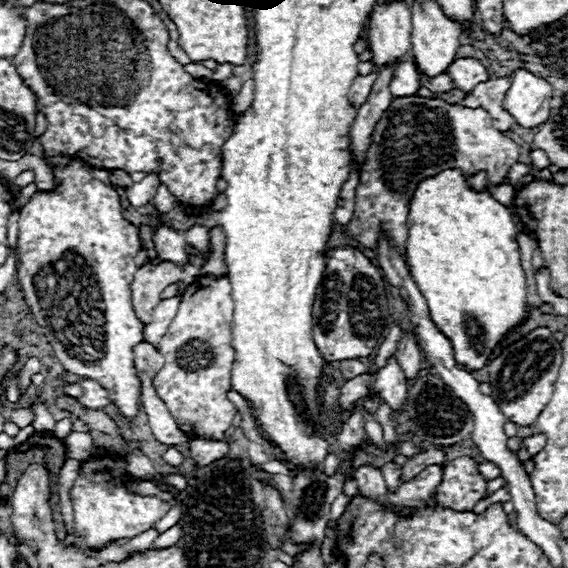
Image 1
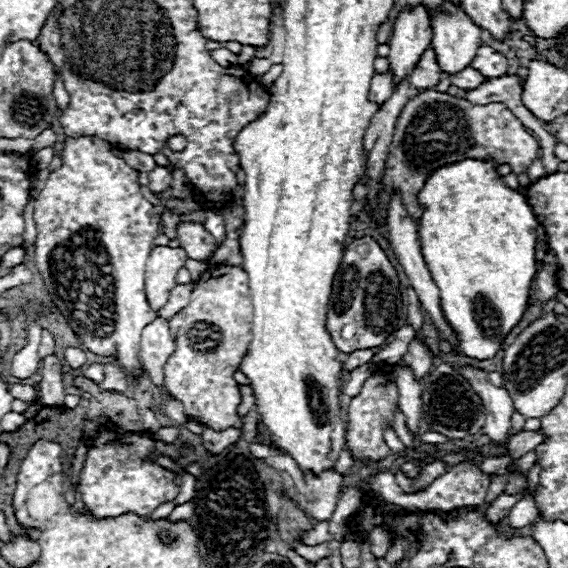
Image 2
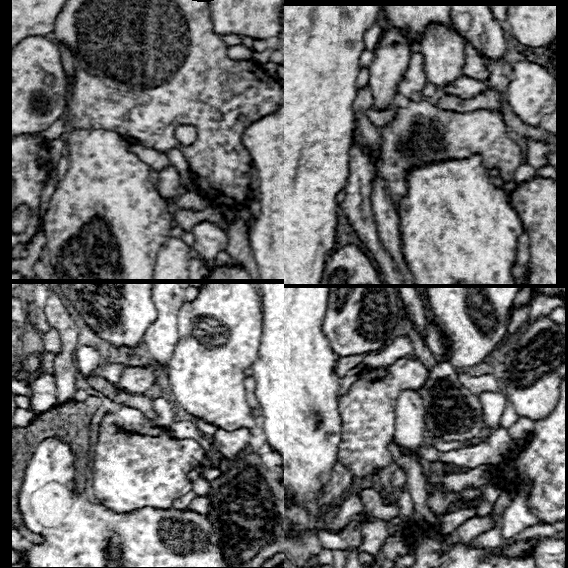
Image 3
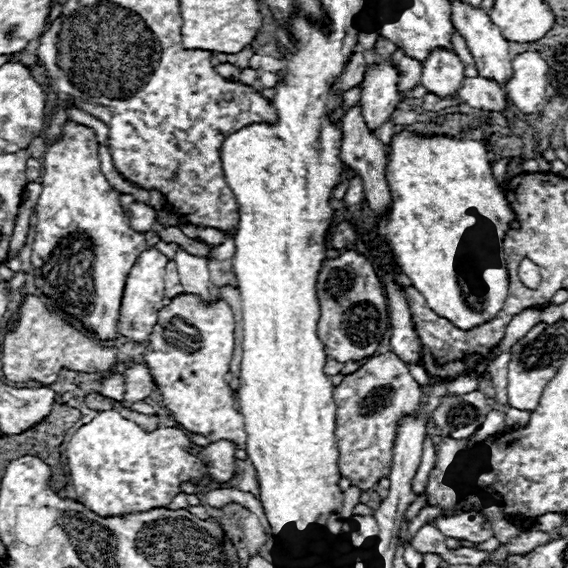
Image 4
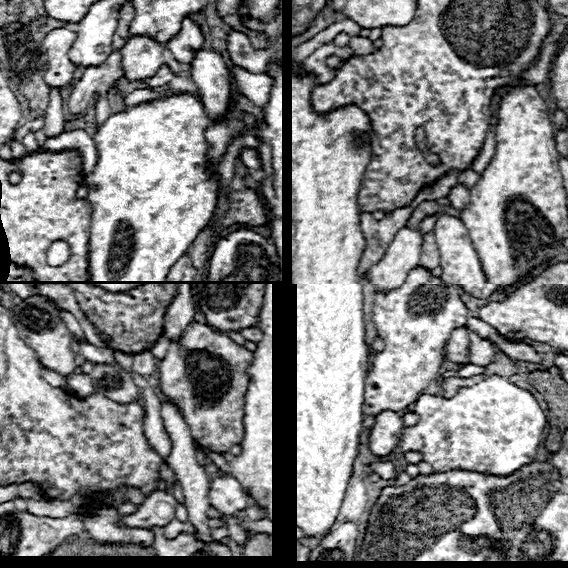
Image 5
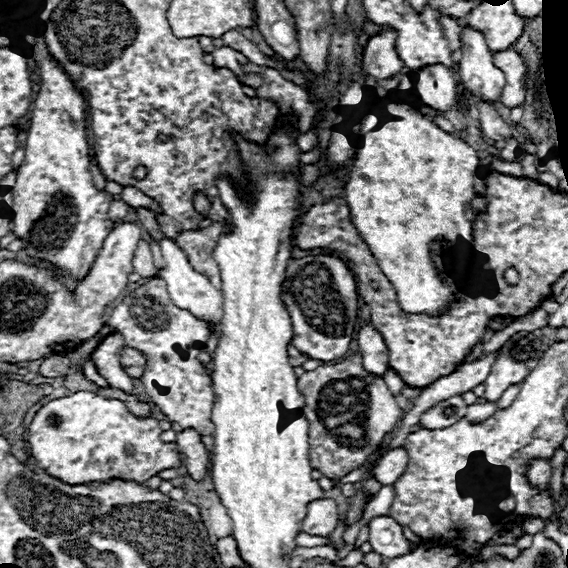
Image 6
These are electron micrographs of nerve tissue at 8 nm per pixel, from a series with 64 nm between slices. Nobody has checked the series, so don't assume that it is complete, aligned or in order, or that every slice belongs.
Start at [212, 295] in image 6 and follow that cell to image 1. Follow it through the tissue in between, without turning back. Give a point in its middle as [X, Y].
[170, 245]

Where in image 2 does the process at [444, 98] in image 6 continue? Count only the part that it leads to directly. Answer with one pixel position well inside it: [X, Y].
[455, 38]

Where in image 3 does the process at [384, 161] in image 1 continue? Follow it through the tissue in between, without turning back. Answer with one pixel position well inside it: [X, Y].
[420, 135]

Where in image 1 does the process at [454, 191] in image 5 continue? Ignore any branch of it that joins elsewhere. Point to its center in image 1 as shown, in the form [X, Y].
[140, 194]

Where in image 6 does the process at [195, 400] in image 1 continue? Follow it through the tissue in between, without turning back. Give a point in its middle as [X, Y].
[170, 337]

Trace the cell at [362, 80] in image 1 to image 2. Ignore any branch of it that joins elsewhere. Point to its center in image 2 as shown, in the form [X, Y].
[382, 85]

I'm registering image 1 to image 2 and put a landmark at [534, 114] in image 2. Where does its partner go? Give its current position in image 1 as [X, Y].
[513, 120]

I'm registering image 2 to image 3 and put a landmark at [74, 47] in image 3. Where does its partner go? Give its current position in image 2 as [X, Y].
[62, 52]

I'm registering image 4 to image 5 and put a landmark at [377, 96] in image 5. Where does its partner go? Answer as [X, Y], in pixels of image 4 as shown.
[220, 122]

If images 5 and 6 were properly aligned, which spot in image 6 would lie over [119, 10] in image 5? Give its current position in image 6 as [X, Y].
[454, 31]

